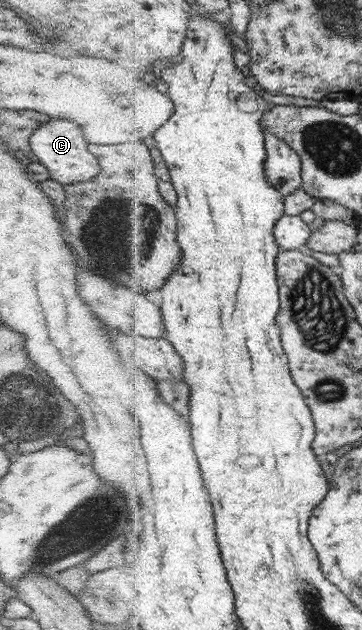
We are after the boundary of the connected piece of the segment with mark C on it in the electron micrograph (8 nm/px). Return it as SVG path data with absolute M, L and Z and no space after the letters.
M52 119L42 124L42 127L36 129L30 136L29 145L38 163L48 169L50 178L56 182L63 185L74 184L98 176L98 160L88 152L88 142L82 134L82 128L72 120Z

